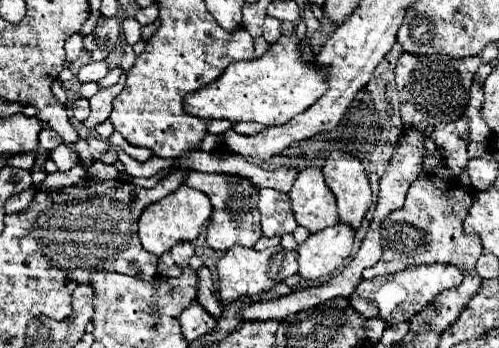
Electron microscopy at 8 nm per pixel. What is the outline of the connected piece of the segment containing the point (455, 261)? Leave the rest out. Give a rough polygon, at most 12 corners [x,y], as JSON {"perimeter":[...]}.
{"perimeter":[[421,175],[383,221],[383,259],[363,279],[409,265],[469,273],[479,235],[463,221],[473,195]]}

